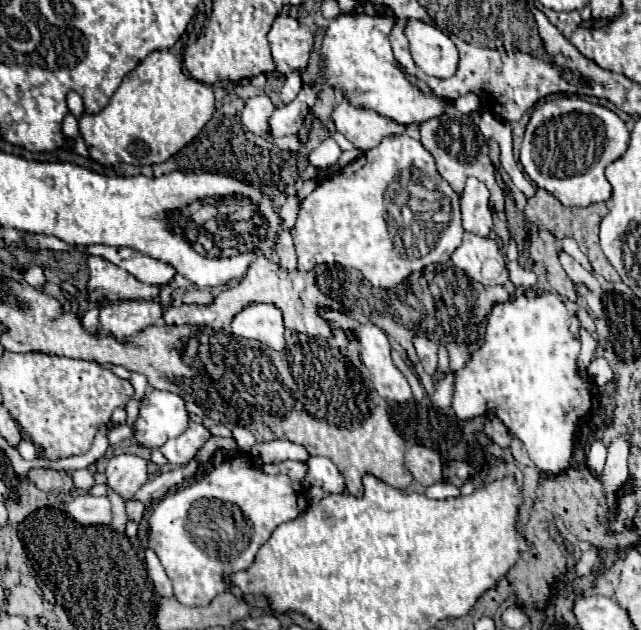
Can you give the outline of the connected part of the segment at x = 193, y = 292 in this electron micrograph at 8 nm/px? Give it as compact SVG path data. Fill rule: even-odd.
M190 289L182 295L182 303L210 303L214 297L210 291L200 291L200 289Z

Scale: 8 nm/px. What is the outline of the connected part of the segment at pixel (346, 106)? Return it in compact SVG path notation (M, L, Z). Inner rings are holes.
M348 99L334 107L332 121L336 129L358 149L372 149L380 145L382 139L392 135L404 135L408 129L406 125L396 123L372 109L354 107Z

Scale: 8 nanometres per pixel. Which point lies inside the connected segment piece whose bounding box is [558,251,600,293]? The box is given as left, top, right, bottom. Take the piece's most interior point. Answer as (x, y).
(576, 272)

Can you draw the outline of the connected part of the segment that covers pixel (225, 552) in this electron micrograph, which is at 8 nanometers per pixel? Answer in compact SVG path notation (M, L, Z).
M232 457L200 481L180 487L156 503L148 519L148 547L158 555L166 569L174 585L174 597L184 605L200 607L208 605L210 599L226 589L228 583L224 581L224 575L250 567L256 551L272 535L272 531L280 523L296 519L300 511L298 491L288 475L264 475L254 469L246 457Z

